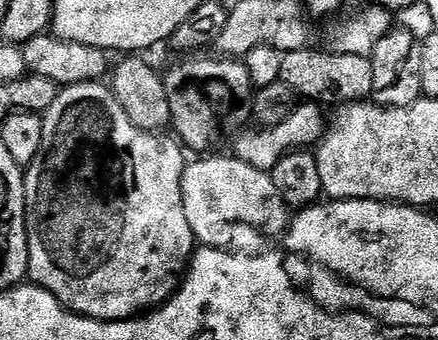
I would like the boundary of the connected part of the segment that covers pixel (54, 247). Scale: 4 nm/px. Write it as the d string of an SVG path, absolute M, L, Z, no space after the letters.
M89 79L76 87L65 87L52 98L49 108L44 110L43 143L39 155L24 170L25 175L25 230L29 240L29 277L32 284L40 285L48 291L62 310L76 313L78 317L88 317L92 321L128 321L142 316L162 305L177 292L195 252L193 245L194 222L187 219L183 203L181 180L187 164L186 154L176 140L164 141L157 133L144 133L135 127L119 103L113 98L113 90L108 84L97 79Z

